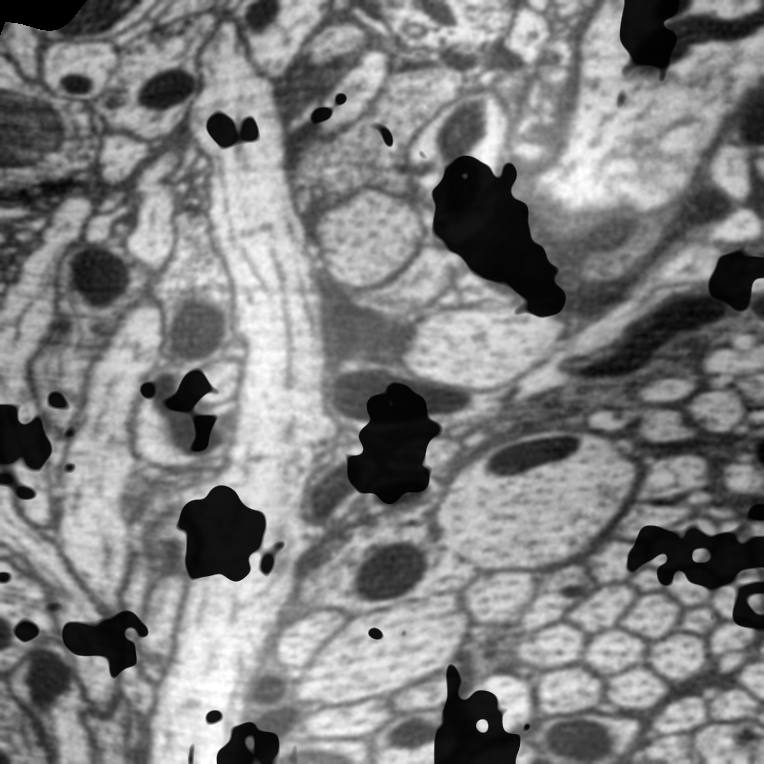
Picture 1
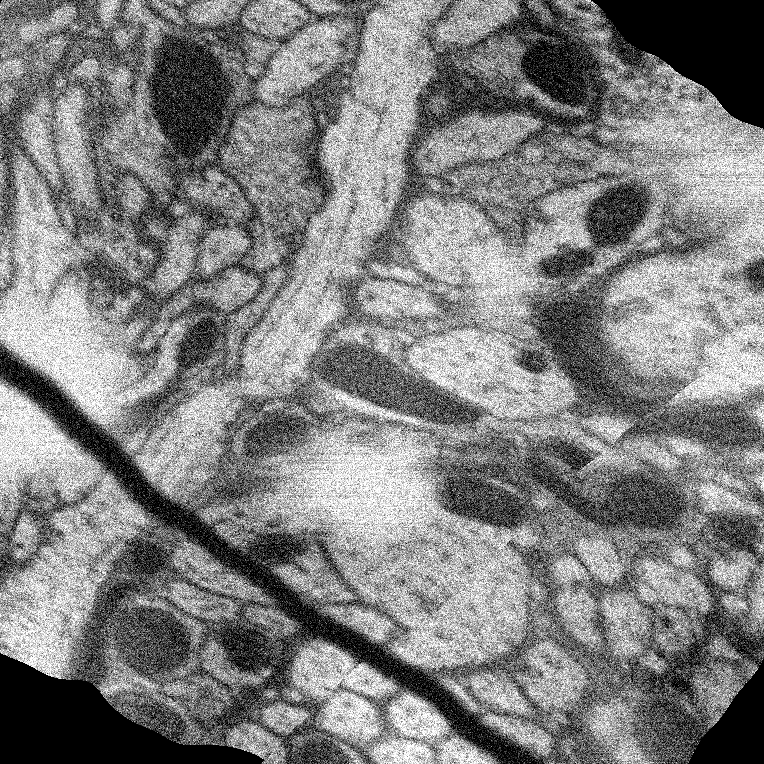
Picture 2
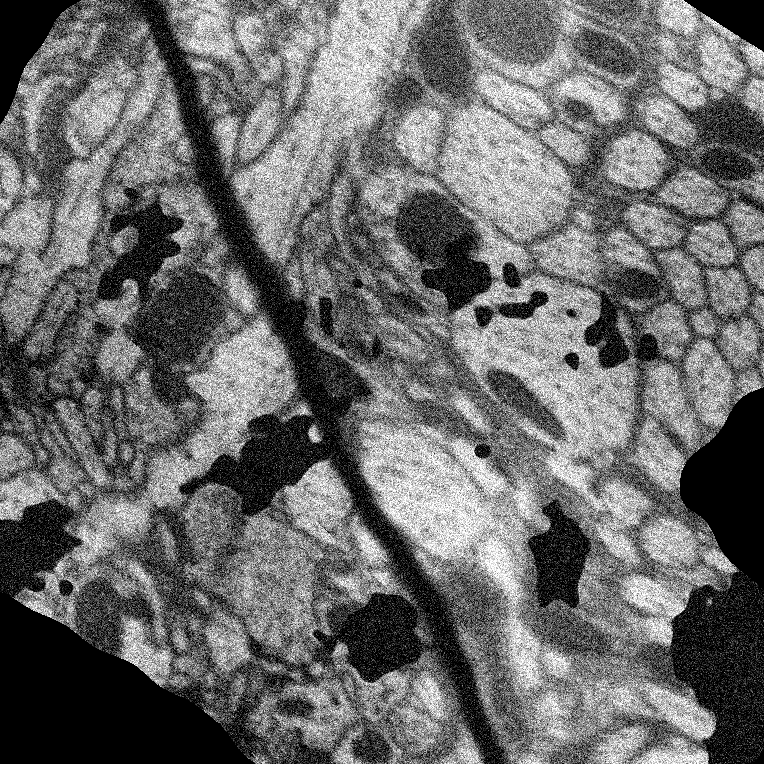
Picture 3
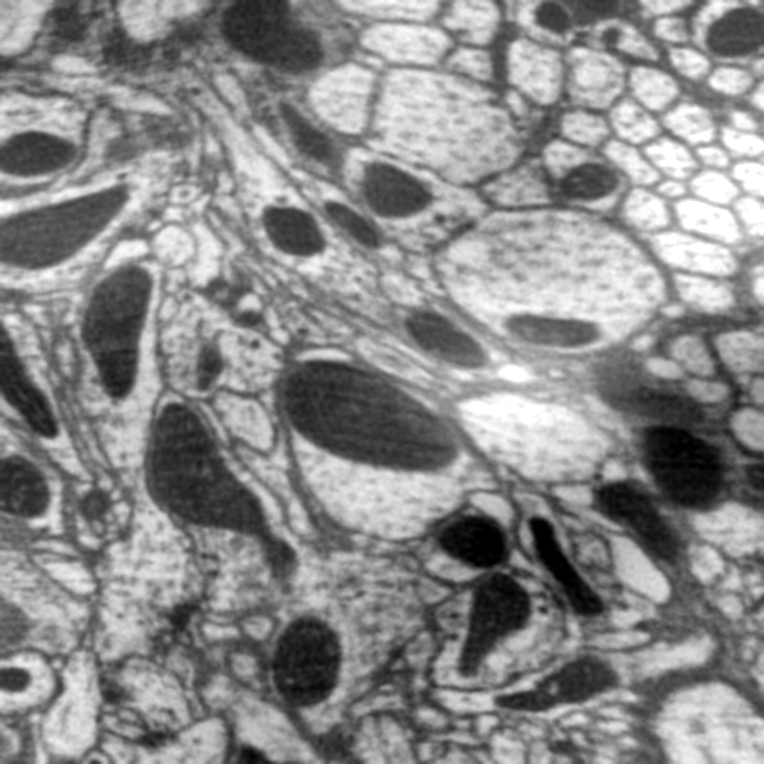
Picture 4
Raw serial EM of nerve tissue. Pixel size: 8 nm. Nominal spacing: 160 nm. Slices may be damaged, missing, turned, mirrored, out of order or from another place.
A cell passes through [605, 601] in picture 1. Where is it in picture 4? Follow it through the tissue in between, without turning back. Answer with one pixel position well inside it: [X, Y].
[630, 160]

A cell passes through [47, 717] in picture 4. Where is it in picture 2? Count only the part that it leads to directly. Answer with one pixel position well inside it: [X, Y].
[273, 15]

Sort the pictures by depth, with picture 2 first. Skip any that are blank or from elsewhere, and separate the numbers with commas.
2, 1, 3, 4

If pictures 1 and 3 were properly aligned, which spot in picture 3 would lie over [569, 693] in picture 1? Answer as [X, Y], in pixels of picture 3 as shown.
[689, 191]

